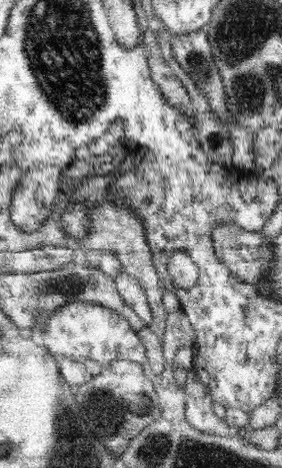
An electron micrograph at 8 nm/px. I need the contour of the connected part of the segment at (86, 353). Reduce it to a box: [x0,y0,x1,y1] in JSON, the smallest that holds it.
[42,301,154,378]

